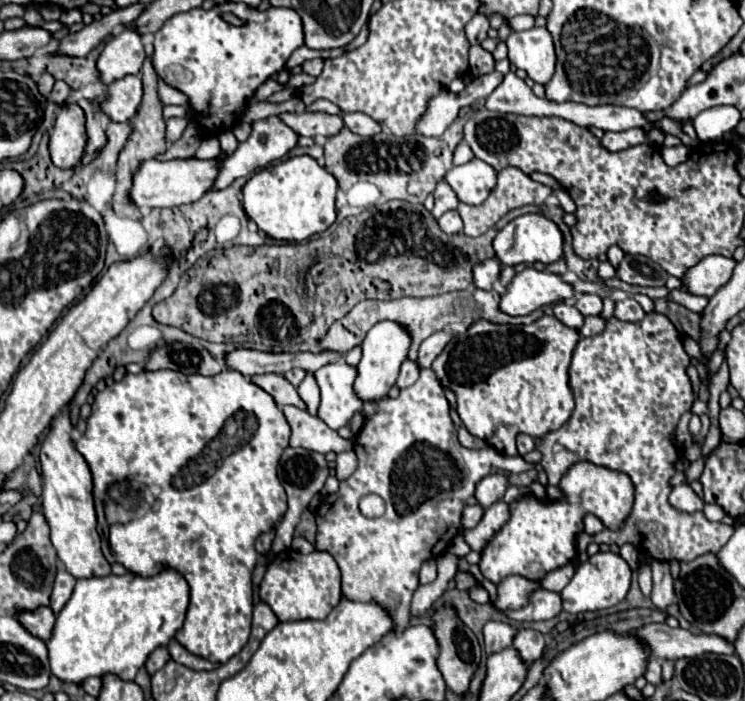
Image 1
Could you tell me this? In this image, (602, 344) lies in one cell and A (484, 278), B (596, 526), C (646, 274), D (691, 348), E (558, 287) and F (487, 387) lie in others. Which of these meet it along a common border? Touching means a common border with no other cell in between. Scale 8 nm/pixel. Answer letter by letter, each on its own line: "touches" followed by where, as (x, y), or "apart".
A: apart
B: touches (594, 533)
C: apart
D: touches (684, 348)
E: apart
F: touches (571, 392)

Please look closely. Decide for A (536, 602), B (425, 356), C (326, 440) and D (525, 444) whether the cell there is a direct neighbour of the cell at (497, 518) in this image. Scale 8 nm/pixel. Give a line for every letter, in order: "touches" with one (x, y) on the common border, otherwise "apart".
A: apart
B: apart
C: apart
D: apart

